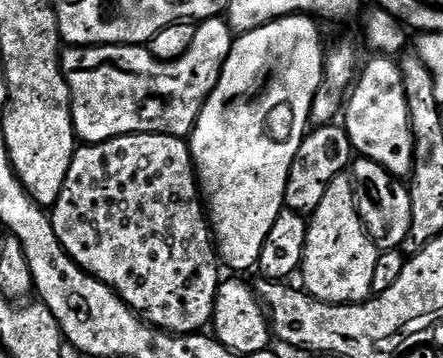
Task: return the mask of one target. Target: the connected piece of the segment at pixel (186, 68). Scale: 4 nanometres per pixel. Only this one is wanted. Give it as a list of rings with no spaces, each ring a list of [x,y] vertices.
[[[225,19],[204,20],[192,46],[175,60],[158,60],[149,47],[132,44],[70,46],[62,54],[62,73],[70,87],[74,134],[86,144],[118,136],[157,132],[159,136],[189,137],[212,94],[236,33]]]

